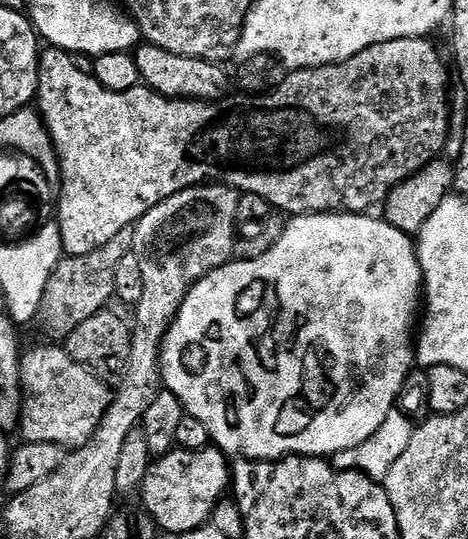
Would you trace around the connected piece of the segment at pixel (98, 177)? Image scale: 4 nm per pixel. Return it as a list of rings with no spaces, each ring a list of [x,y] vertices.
[[[417,38],[414,40],[395,40],[394,42],[386,42],[385,44],[379,44],[378,46],[370,46],[366,50],[362,50],[362,54],[358,54],[354,58],[350,58],[344,64],[331,64],[325,68],[305,68],[303,70],[293,71],[291,74],[288,74],[288,77],[280,84],[280,89],[277,90],[273,96],[265,95],[263,97],[264,104],[260,101],[260,98],[244,98],[241,104],[232,104],[229,108],[224,108],[225,106],[217,106],[215,103],[204,103],[204,102],[191,102],[189,99],[168,99],[165,96],[161,96],[153,91],[147,86],[137,86],[131,88],[128,92],[111,92],[106,90],[101,86],[100,83],[96,81],[95,75],[83,72],[77,62],[69,53],[61,51],[56,47],[45,47],[43,51],[40,52],[40,84],[36,87],[36,100],[38,101],[38,111],[40,113],[40,118],[44,122],[44,127],[48,130],[48,136],[52,140],[52,146],[56,149],[57,157],[60,161],[60,179],[62,183],[58,188],[58,216],[60,212],[60,236],[58,236],[59,243],[63,244],[64,251],[68,256],[85,256],[90,254],[94,250],[98,250],[102,246],[106,245],[106,242],[110,242],[112,238],[120,230],[124,230],[127,227],[135,225],[136,221],[143,218],[154,206],[158,206],[158,202],[162,202],[166,198],[170,198],[174,194],[178,194],[182,190],[187,188],[195,188],[205,182],[211,182],[213,184],[225,184],[227,188],[236,189],[237,193],[240,194],[258,194],[258,198],[266,198],[266,202],[272,205],[273,209],[277,213],[279,212],[288,212],[292,216],[315,216],[318,212],[350,212],[353,214],[368,214],[373,210],[372,207],[383,205],[384,199],[389,196],[398,187],[404,180],[410,179],[411,176],[414,176],[421,172],[423,168],[431,163],[432,160],[437,159],[445,151],[445,144],[447,142],[448,134],[448,118],[449,118],[449,101],[450,101],[450,85],[448,86],[448,68],[444,65],[444,60],[440,57],[440,52],[438,49],[432,45],[433,41],[428,38]]]

